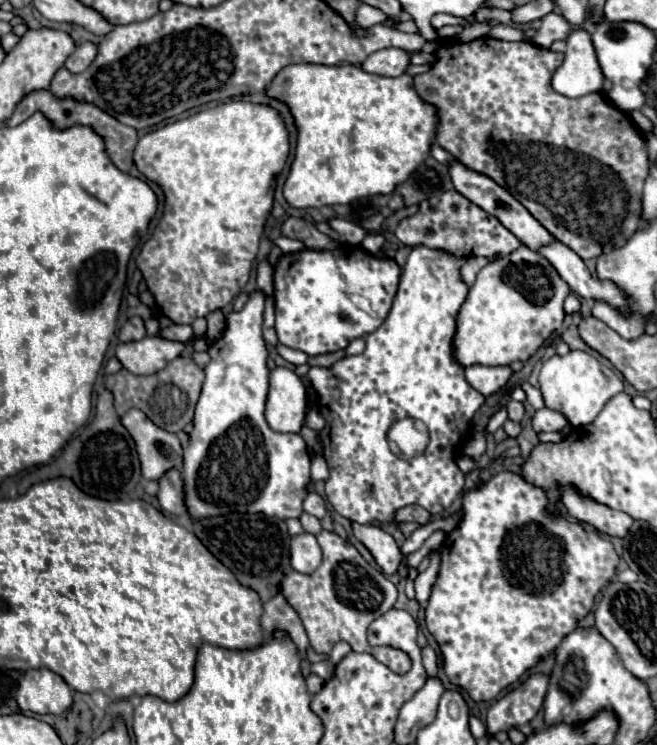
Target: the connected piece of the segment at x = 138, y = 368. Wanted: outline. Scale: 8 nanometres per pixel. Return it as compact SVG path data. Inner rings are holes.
M145 336L137 342L119 344L115 348L121 364L133 374L155 374L163 370L185 348L185 342L165 340L161 336Z

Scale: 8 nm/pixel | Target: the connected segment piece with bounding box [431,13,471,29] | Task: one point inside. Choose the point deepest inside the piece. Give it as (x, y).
(439, 20)

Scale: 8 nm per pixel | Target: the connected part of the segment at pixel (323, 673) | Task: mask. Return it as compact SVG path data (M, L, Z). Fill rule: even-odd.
M329 661L314 663L311 665L311 670L313 673L323 678L324 681L331 678L334 673L334 667Z

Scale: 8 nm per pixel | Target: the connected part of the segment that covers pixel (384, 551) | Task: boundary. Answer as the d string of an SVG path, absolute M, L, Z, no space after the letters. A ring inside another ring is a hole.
M356 522L352 523L352 528L355 538L361 544L365 544L365 548L371 552L371 556L381 566L381 570L385 574L395 574L401 562L401 550L391 538L391 534L387 534L379 526L361 526Z

